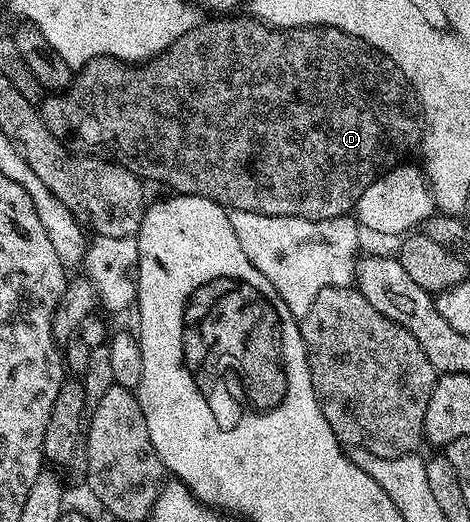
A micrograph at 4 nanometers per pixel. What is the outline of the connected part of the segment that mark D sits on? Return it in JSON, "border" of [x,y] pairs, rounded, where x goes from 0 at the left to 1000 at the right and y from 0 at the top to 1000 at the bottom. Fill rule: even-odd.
{"border":[[[464,31],[457,42],[432,40],[428,46],[409,52],[400,61],[391,61],[391,69],[383,69],[383,77],[368,80],[355,96],[340,100],[328,111],[315,113],[313,119],[296,119],[291,123],[270,123],[255,117],[253,111],[198,111],[177,123],[172,134],[155,144],[153,155],[145,167],[145,174],[130,182],[132,203],[132,241],[140,249],[149,249],[136,257],[138,270],[145,274],[151,289],[170,287],[177,297],[206,301],[236,308],[249,316],[272,322],[272,330],[281,330],[291,341],[317,345],[334,333],[345,333],[353,326],[353,349],[364,356],[364,366],[370,372],[406,372],[409,375],[426,375],[451,383],[460,391],[479,395],[483,404],[496,406],[545,406],[562,414],[579,414],[581,418],[645,418],[657,425],[704,425],[711,418],[736,418],[738,412],[755,400],[762,385],[777,368],[777,362],[794,349],[811,339],[819,330],[836,324],[840,318],[851,318],[872,303],[870,295],[891,285],[898,261],[902,255],[902,228],[898,222],[898,203],[889,197],[889,186],[870,153],[860,146],[860,138],[851,138],[851,130],[843,130],[843,123],[826,109],[817,107],[800,92],[791,92],[774,77],[766,77],[757,69],[749,69],[730,57],[717,57],[704,50],[655,50],[640,57],[585,57],[581,50],[568,50],[564,42],[543,38],[538,33],[521,31],[523,34],[489,34],[498,31]],[[430,71],[438,71],[443,79],[430,88]],[[430,96],[438,103],[447,103],[447,126],[438,126],[430,134]]]}

